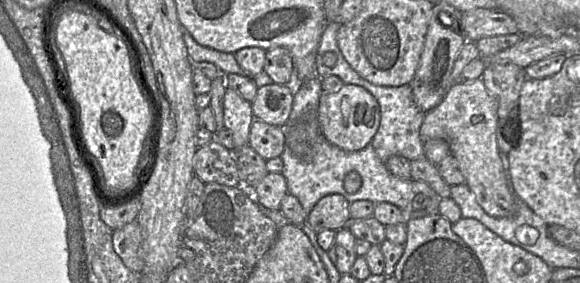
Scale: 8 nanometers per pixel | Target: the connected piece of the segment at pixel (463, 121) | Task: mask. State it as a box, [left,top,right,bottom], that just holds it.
[420,78,517,218]

